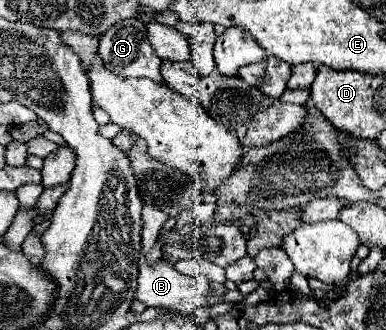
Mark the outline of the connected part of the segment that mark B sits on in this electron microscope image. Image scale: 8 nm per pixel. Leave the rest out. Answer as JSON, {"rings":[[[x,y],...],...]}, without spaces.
{"rings":[[[156,261],[154,265],[148,265],[148,263],[140,265],[136,299],[140,299],[146,307],[168,307],[184,313],[194,313],[198,309],[208,307],[206,303],[208,293],[210,293],[210,281],[206,277],[182,275],[174,269],[172,263],[166,263],[166,261]]]}

